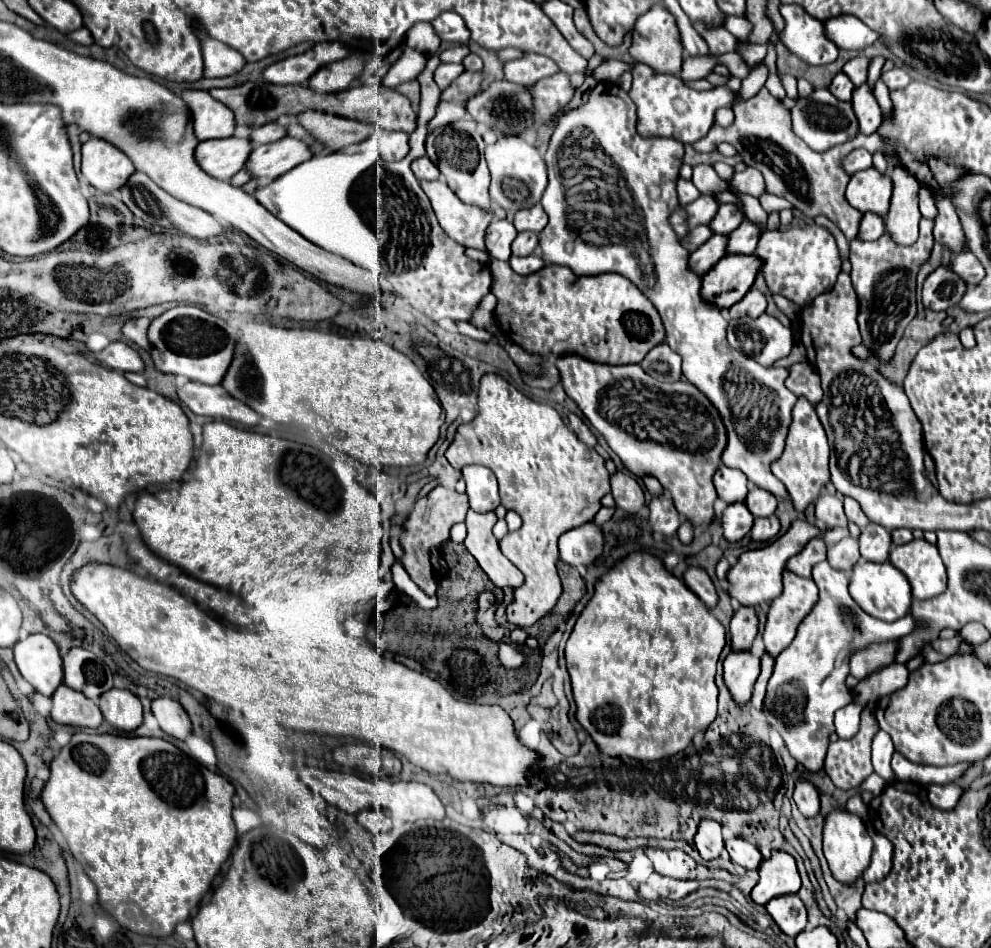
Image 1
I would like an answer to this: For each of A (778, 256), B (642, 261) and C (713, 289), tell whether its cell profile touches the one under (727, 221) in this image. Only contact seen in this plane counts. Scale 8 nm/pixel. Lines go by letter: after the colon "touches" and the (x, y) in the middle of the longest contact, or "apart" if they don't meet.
A: apart
B: apart
C: apart

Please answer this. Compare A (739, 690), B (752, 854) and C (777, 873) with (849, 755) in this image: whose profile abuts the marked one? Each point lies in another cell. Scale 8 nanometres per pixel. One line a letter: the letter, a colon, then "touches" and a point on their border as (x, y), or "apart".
A: apart
B: apart
C: apart

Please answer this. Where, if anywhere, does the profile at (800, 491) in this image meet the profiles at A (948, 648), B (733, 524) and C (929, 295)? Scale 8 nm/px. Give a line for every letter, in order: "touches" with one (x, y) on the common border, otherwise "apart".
A: apart
B: apart
C: apart

